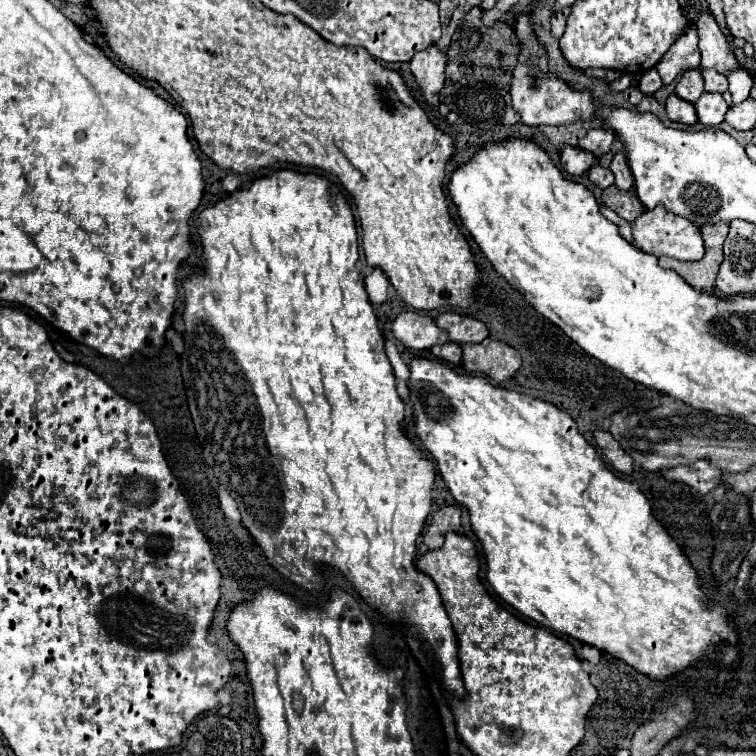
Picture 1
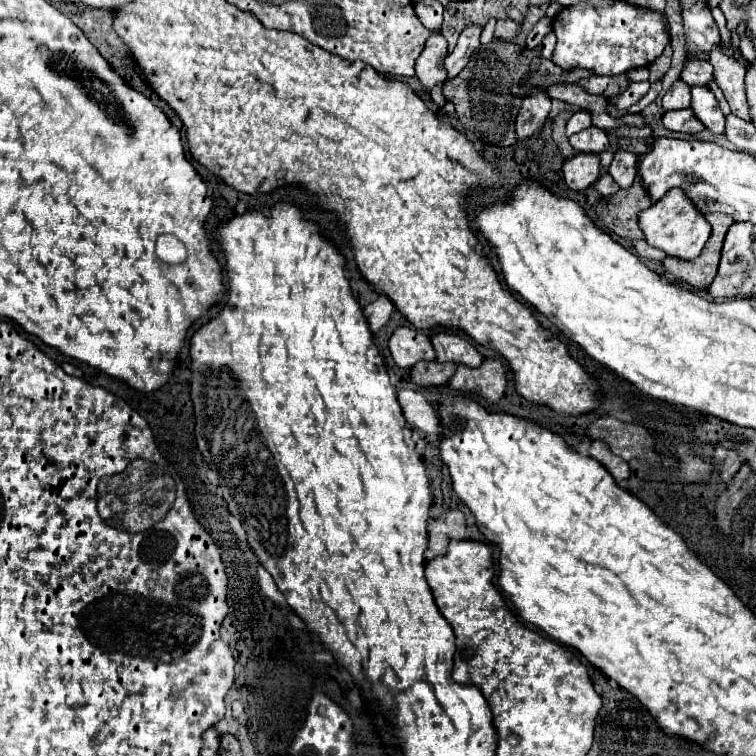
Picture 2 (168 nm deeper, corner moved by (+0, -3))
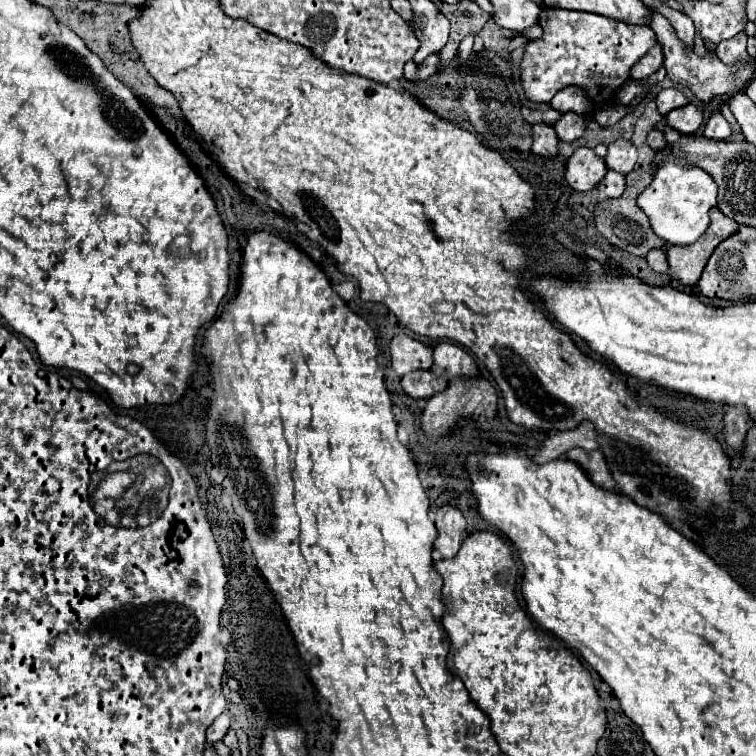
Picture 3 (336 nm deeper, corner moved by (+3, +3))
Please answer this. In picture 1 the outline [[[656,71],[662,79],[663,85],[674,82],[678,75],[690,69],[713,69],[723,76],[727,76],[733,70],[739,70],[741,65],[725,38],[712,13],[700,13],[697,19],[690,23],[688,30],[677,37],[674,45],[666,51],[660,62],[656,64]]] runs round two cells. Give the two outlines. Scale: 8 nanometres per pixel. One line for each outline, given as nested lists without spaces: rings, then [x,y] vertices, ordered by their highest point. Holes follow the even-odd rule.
[[[700,13],[692,22],[699,34],[698,50],[700,52],[700,69],[713,69],[723,76],[741,65],[725,38],[712,13]]]
[[[690,23],[688,30],[677,37],[674,45],[666,51],[666,54],[655,66],[663,85],[674,82],[677,79],[676,77],[686,70],[700,68],[701,59],[698,41],[699,34],[696,25]]]

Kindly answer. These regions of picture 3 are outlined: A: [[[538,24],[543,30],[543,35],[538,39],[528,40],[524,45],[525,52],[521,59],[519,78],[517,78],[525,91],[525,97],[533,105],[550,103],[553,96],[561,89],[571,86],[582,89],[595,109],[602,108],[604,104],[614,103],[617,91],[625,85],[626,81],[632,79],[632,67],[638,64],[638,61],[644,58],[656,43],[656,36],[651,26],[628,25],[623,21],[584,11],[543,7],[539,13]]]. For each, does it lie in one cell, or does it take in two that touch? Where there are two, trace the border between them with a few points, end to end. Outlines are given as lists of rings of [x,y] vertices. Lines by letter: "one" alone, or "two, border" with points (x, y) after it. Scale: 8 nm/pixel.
A: one

